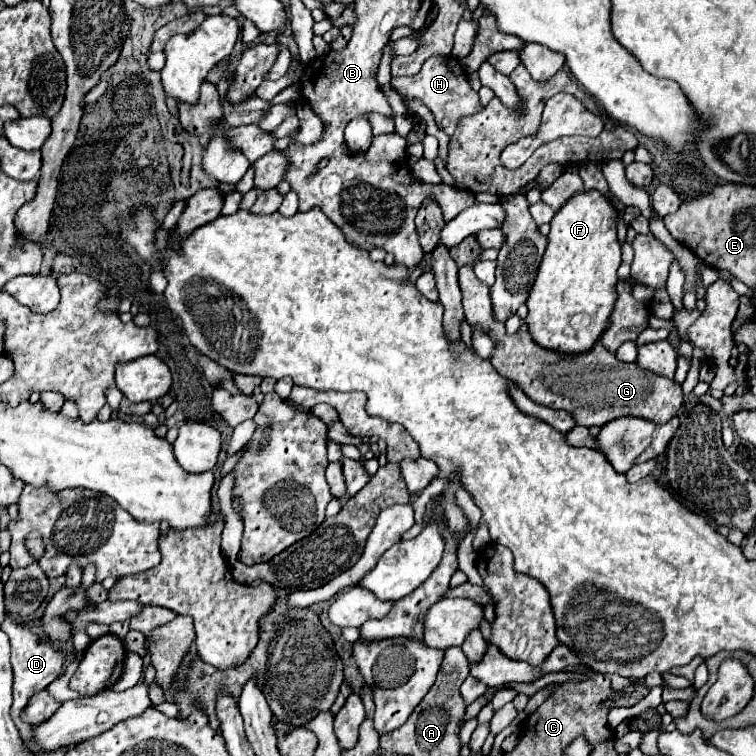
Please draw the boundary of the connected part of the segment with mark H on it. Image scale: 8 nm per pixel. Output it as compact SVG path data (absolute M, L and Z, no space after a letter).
M431 57L421 67L419 75L393 77L391 85L401 97L421 101L433 113L433 117L437 121L437 127L443 129L449 137L453 135L461 115L473 115L473 113L477 113L481 109L479 95L477 95L477 91L471 89L469 81L465 79L465 69L463 69L461 61L453 59L453 57Z

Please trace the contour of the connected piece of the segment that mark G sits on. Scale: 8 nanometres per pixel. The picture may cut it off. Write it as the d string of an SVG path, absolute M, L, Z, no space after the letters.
M473 267L459 269L459 285L469 325L483 327L483 331L495 343L495 351L489 355L491 365L497 369L499 375L513 381L535 403L551 409L565 409L573 415L577 425L585 427L603 427L605 423L627 415L649 419L653 423L667 423L681 409L681 385L677 385L669 377L641 369L637 363L619 361L613 353L605 351L601 343L597 343L589 353L567 357L555 351L541 349L529 333L507 335L505 323L493 317L489 287L475 277Z

